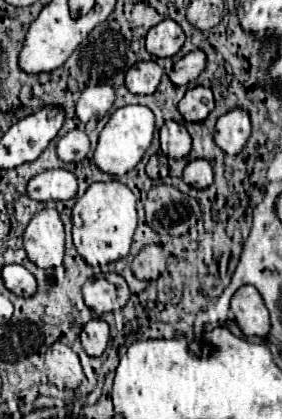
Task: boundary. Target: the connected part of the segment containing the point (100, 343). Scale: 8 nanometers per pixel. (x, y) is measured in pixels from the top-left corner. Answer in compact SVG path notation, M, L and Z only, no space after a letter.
M91 320L83 326L81 344L89 356L101 356L109 342L109 326L105 320Z

